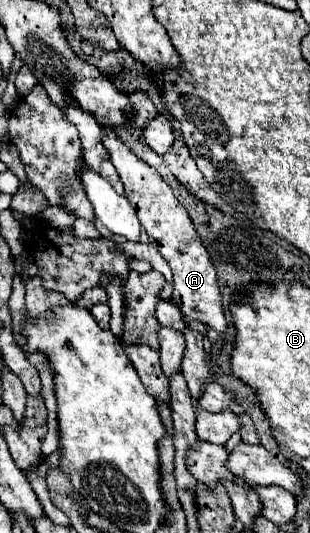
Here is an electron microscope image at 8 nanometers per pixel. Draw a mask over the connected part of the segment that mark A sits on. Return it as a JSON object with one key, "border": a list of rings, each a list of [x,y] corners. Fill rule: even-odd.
{"border":[[[104,128],[102,134],[102,144],[110,154],[110,160],[114,168],[118,170],[120,180],[124,184],[124,194],[134,206],[140,224],[144,226],[150,244],[158,248],[162,258],[168,262],[172,268],[174,276],[174,302],[182,310],[182,314],[200,320],[202,324],[226,332],[226,320],[224,320],[224,310],[222,310],[222,300],[220,300],[220,290],[218,290],[218,280],[216,280],[216,270],[212,268],[212,260],[200,244],[200,238],[196,236],[196,227],[190,220],[188,212],[174,196],[172,189],[152,166],[142,162],[120,138],[112,128]]]}

